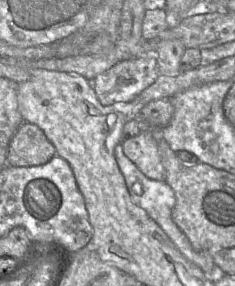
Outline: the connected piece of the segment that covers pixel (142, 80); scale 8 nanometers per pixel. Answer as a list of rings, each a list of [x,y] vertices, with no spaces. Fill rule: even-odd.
[[[155,49],[144,56],[123,60],[93,80],[93,88],[103,106],[130,102],[160,75]]]

